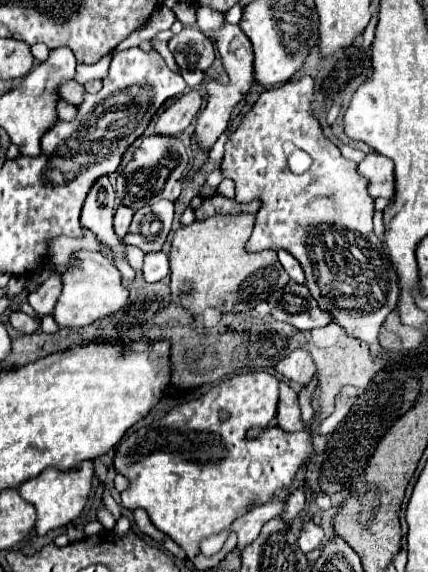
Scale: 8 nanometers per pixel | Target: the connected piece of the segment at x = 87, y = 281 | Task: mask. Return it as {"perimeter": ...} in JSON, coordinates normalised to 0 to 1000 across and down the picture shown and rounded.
{"perimeter":[[[187,439],[187,460],[150,477],[150,505],[126,537],[126,558],[140,572],[196,572],[252,551],[266,551],[299,530],[299,505],[285,498],[280,474],[238,442]]]}

